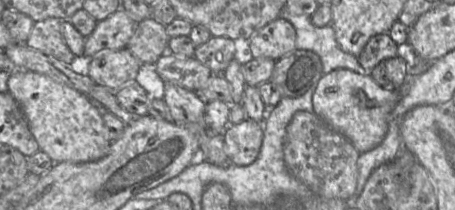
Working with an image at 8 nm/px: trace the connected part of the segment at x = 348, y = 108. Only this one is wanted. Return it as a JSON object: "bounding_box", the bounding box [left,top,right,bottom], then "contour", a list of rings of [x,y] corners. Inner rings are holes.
{"bounding_box":[312,69,398,154],"contour":[[[337,69],[323,75],[312,96],[313,113],[350,140],[359,154],[374,149],[384,140],[389,116],[398,101],[398,90],[386,90],[369,73],[349,69]]]}

